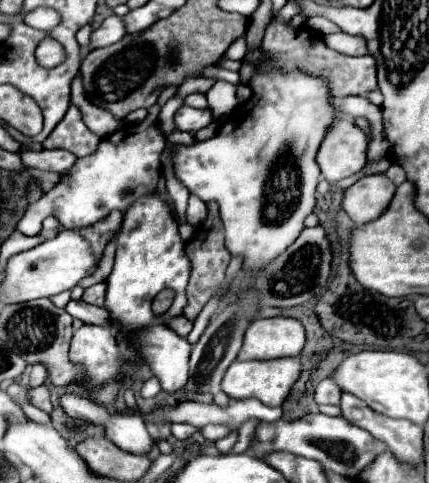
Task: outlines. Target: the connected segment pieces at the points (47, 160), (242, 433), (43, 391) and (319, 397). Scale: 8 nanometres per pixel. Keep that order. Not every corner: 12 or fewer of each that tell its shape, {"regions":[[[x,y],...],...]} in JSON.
{"regions":[[[68,150],[20,152],[26,168],[66,172],[76,156]],[[248,420],[238,430],[234,454],[248,452],[258,420]],[[46,386],[28,388],[28,402],[46,414],[52,412]],[[332,378],[316,386],[318,404],[340,404],[340,388]]]}

